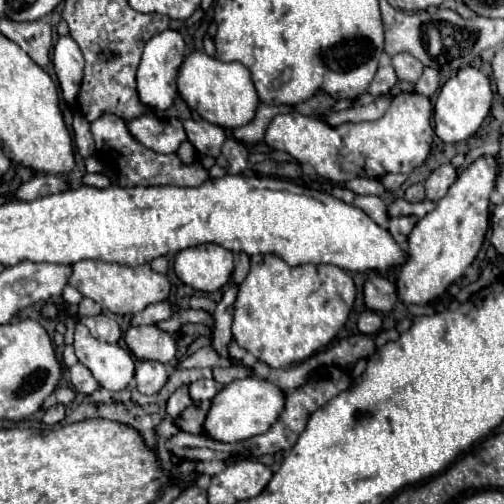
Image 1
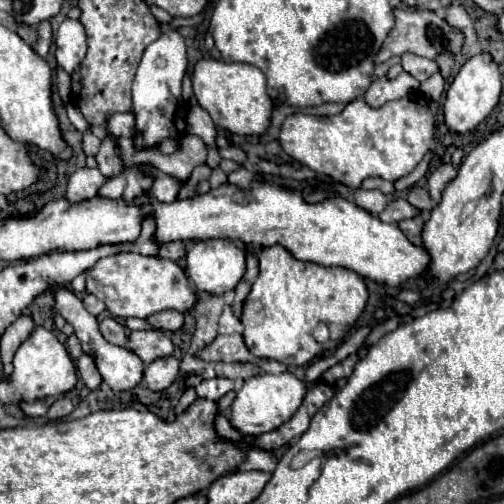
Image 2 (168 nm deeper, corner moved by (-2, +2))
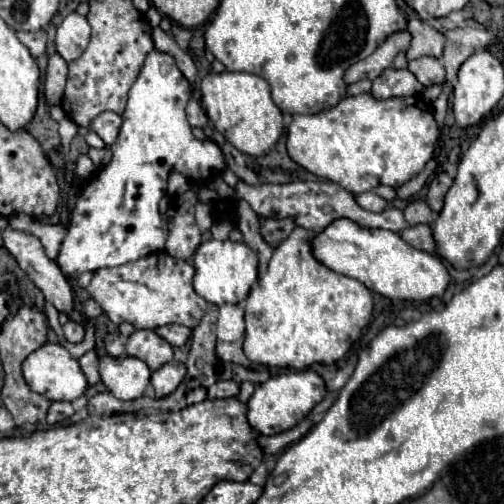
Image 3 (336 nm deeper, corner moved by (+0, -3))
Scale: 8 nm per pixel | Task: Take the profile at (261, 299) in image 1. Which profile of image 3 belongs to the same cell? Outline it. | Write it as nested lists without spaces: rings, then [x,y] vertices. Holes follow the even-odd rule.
[[[295,227],[293,233],[275,247],[273,257],[269,261],[267,271],[259,277],[245,301],[245,343],[243,351],[247,359],[253,363],[261,363],[267,367],[291,367],[291,369],[307,369],[313,363],[331,365],[347,355],[351,345],[361,337],[363,329],[369,325],[373,313],[373,297],[369,289],[347,275],[339,275],[325,265],[321,265],[309,247],[309,239],[315,231],[307,231],[303,227]]]

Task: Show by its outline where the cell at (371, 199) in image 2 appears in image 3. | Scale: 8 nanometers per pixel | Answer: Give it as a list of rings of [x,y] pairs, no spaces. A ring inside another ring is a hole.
[[[367,191],[367,193],[357,195],[355,201],[357,201],[365,211],[373,211],[373,213],[381,213],[381,211],[387,207],[387,201],[381,199],[379,195],[375,195],[373,191]]]

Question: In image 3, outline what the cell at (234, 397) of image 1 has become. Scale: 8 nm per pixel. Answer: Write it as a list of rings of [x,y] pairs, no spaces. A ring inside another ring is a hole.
[[[291,371],[277,377],[267,379],[265,383],[255,387],[255,393],[247,401],[247,421],[251,429],[259,435],[277,435],[291,427],[295,427],[311,409],[315,403],[323,399],[327,393],[323,379],[313,371]]]

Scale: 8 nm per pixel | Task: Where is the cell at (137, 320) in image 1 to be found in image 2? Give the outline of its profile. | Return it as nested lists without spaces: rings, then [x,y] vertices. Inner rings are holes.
[[[165,310],[165,312],[159,312],[159,314],[149,316],[147,322],[149,322],[153,328],[177,332],[177,330],[183,326],[183,314],[181,314],[181,312],[175,312],[175,310]]]

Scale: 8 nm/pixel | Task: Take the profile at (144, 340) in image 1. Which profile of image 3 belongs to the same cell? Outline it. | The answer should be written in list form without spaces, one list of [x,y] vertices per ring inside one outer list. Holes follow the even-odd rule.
[[[151,329],[135,331],[127,339],[125,347],[127,347],[127,355],[145,361],[149,369],[159,369],[161,365],[173,359],[173,347]]]

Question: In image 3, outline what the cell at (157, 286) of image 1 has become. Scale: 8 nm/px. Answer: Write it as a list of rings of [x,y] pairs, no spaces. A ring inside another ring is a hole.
[[[157,251],[133,263],[95,271],[87,291],[115,325],[127,321],[135,329],[155,329],[179,323],[193,329],[199,325],[207,307],[207,301],[193,289],[193,273],[195,269],[189,261],[177,261],[165,251]]]

